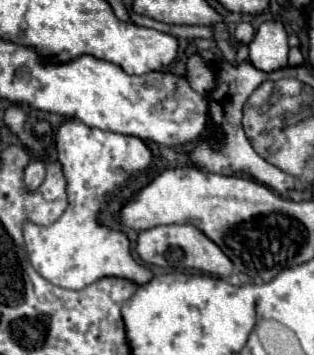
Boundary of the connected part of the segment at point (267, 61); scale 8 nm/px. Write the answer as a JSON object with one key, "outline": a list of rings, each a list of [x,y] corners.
{"outline":[[[264,21],[252,43],[250,61],[260,71],[278,71],[288,65],[288,35],[282,21]]]}

